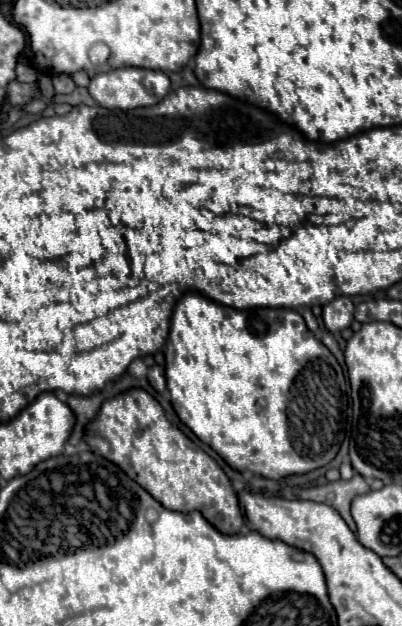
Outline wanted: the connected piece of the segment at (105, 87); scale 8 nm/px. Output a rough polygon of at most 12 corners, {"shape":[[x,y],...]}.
{"shape":[[126,66],[94,76],[102,108],[158,104],[170,92],[160,70]]}

